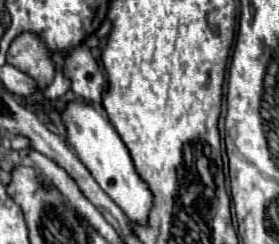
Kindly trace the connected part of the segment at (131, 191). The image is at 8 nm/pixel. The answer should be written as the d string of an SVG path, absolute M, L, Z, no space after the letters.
M68 103L66 109L62 111L62 119L68 129L70 145L78 153L80 161L88 167L88 171L92 173L96 183L128 215L130 221L134 221L136 225L146 225L154 195L152 195L148 183L144 183L144 179L140 179L140 175L132 163L130 151L124 147L124 141L120 139L120 135L112 127L112 123L106 121L100 113L96 113L94 107L84 105L84 103Z

